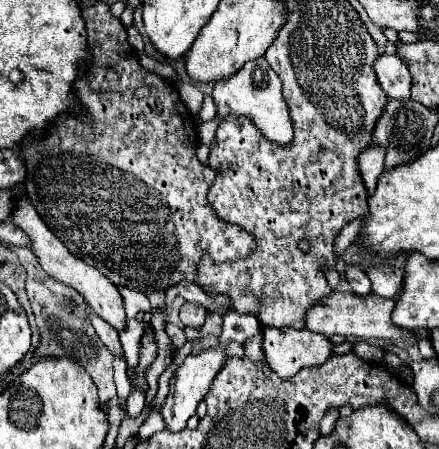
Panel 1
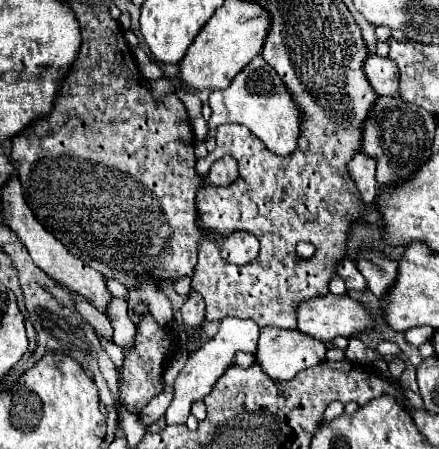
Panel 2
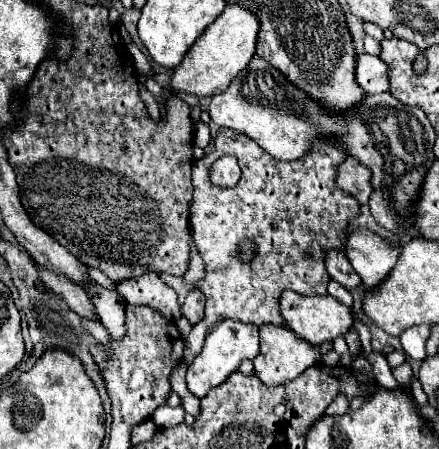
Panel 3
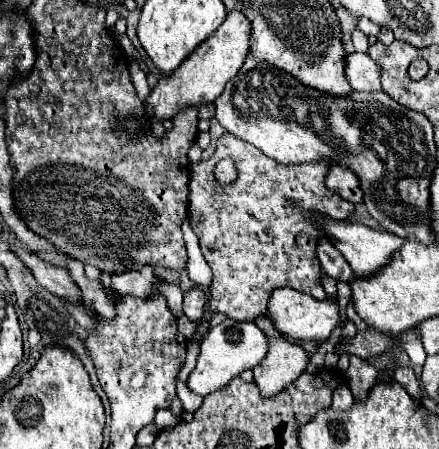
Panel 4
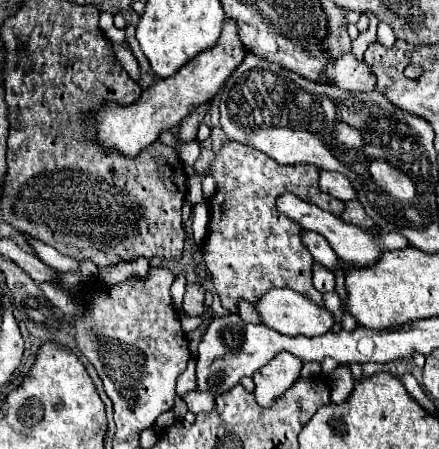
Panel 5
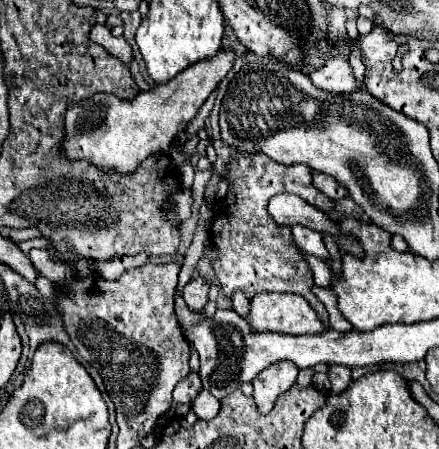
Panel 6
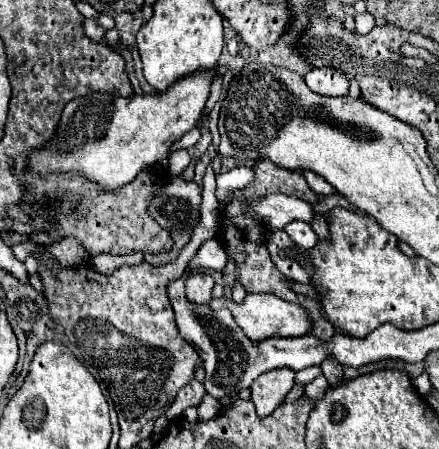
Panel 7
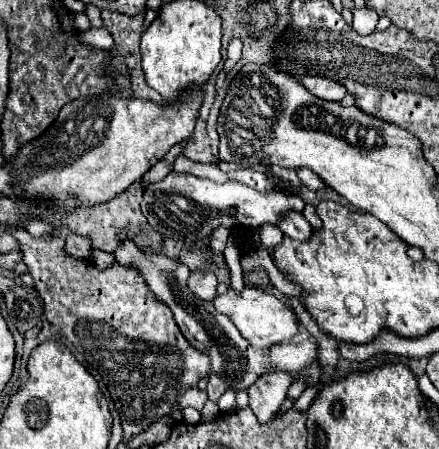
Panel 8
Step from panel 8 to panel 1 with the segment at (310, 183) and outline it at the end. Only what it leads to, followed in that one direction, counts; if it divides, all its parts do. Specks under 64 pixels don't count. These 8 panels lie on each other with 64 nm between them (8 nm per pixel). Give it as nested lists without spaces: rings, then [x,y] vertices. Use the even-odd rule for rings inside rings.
[[[370,146],[364,152],[360,152],[358,172],[360,172],[360,178],[366,186],[368,196],[372,196],[376,190],[376,182],[378,182],[378,176],[382,174],[382,166],[384,166],[384,152],[380,152],[380,148]]]

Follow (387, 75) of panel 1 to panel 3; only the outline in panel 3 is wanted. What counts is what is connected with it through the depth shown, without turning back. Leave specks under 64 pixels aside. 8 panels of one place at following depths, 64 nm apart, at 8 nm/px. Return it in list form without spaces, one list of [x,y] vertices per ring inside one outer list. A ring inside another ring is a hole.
[[[358,54],[356,56],[356,84],[364,88],[366,94],[380,94],[388,92],[388,78],[386,78],[386,64],[378,56]]]

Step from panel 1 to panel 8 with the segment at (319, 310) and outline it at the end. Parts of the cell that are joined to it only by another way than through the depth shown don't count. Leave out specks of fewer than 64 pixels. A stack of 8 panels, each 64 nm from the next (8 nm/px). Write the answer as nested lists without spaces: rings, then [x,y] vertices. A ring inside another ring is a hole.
[[[244,286],[242,290],[228,288],[228,292],[220,294],[214,298],[214,306],[218,312],[226,314],[232,324],[240,330],[240,334],[254,346],[256,350],[270,348],[278,342],[288,342],[296,334],[296,318],[294,314],[272,294],[260,290],[260,288],[248,288]]]

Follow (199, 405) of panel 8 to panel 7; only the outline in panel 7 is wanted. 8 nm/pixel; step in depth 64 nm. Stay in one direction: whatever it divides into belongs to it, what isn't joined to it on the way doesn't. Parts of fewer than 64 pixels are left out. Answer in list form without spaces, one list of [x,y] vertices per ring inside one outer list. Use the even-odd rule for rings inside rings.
[[[192,380],[190,386],[186,386],[178,392],[174,404],[168,408],[168,418],[178,418],[188,406],[198,406],[204,396],[206,396],[204,386],[198,380]]]

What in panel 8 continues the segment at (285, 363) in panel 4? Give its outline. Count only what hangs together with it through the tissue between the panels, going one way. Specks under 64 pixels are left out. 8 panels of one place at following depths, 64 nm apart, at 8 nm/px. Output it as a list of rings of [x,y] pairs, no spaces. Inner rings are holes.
[[[268,372],[268,374],[262,374],[260,380],[256,380],[248,388],[250,408],[260,424],[266,424],[268,420],[274,418],[274,414],[278,412],[280,404],[286,398],[290,384],[292,384],[292,378],[286,372]]]

